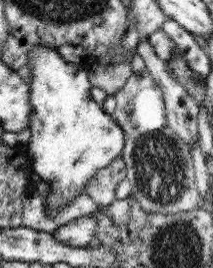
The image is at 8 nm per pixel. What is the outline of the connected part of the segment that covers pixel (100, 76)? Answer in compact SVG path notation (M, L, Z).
M127 62L113 65L93 64L88 66L86 71L92 86L112 97L125 87L125 82L132 76Z

